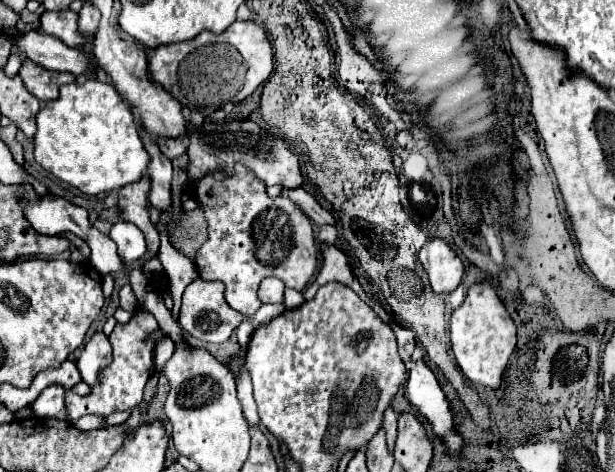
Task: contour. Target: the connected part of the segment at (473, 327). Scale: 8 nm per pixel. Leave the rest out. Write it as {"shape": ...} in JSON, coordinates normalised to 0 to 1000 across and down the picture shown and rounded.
{"shape":[[[776,600],[763,612],[753,646],[733,667],[733,739],[750,790],[766,807],[795,824],[815,820],[818,786],[841,731],[841,697],[821,659],[808,617],[795,600]]]}

